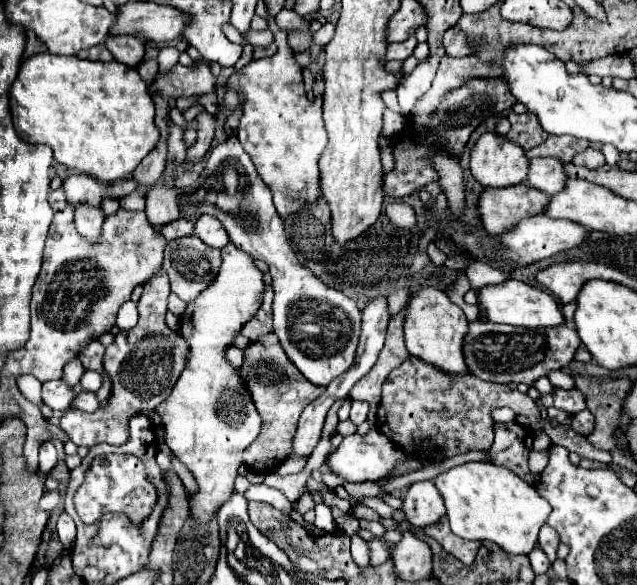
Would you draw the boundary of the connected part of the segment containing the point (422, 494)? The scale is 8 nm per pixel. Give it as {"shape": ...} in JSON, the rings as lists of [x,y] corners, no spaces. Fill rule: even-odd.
{"shape":[[[432,480],[412,484],[404,498],[402,510],[404,510],[406,518],[410,520],[410,524],[418,526],[418,528],[434,524],[446,514],[442,496],[436,490]]]}

